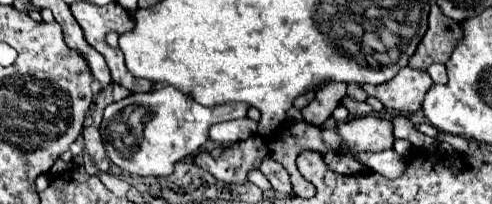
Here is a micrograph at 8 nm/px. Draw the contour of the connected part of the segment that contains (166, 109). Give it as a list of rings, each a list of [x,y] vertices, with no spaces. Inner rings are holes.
[[[166,85],[150,93],[134,93],[118,103],[110,103],[104,111],[100,125],[102,141],[108,159],[140,177],[168,177],[174,173],[174,165],[196,153],[208,141],[208,129],[214,123],[246,117],[248,103],[222,103],[216,107],[202,107],[190,95]]]

